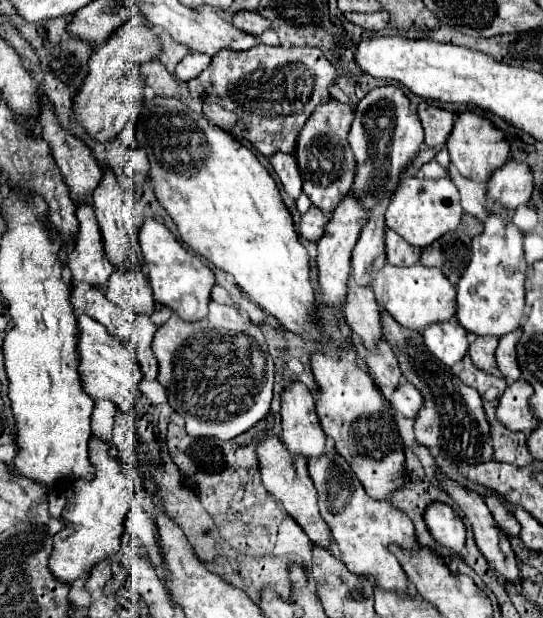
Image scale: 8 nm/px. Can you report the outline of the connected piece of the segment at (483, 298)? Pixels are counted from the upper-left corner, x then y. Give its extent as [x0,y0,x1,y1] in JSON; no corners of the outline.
[458,205,526,337]

